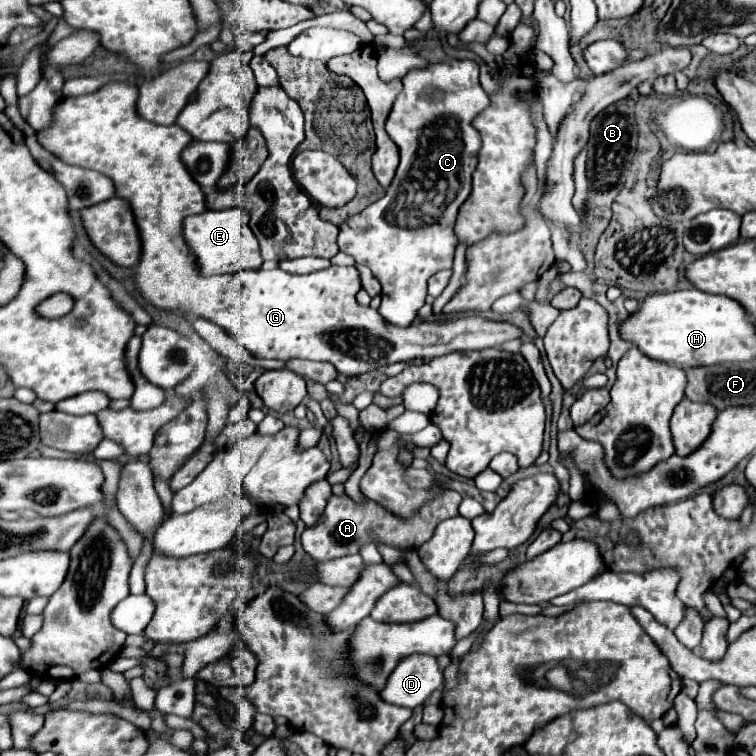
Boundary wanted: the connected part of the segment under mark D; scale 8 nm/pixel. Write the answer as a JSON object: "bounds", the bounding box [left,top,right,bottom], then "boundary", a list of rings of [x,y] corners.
{"bounds":[380,654,442,708],"boundary":[[[414,654],[402,660],[390,674],[384,692],[380,692],[388,704],[416,708],[422,706],[434,690],[442,686],[442,670],[436,656]]]}

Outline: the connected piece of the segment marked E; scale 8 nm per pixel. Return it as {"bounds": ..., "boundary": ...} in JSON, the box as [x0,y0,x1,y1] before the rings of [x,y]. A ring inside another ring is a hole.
{"bounds":[184,208,262,274],"boundary":[[[240,208],[228,210],[206,210],[204,214],[196,214],[184,220],[184,238],[190,248],[194,248],[194,256],[198,260],[202,274],[226,274],[238,270],[258,270],[262,266],[260,246],[254,232],[248,226],[248,212]]]}

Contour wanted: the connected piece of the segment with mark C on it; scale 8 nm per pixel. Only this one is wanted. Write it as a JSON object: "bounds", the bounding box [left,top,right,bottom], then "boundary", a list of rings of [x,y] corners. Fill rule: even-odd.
{"bounds":[338,60,490,326],"boundary":[[[446,60],[424,70],[412,70],[402,82],[404,90],[396,98],[386,120],[386,132],[400,148],[398,172],[384,198],[370,204],[360,214],[350,216],[340,226],[338,246],[340,252],[354,256],[358,264],[366,264],[382,284],[382,304],[378,310],[382,318],[396,326],[410,326],[424,306],[428,278],[444,268],[452,268],[458,242],[454,236],[454,222],[460,206],[470,196],[472,172],[478,164],[480,134],[470,122],[490,104],[490,100],[478,82],[478,64],[474,60]]]}

